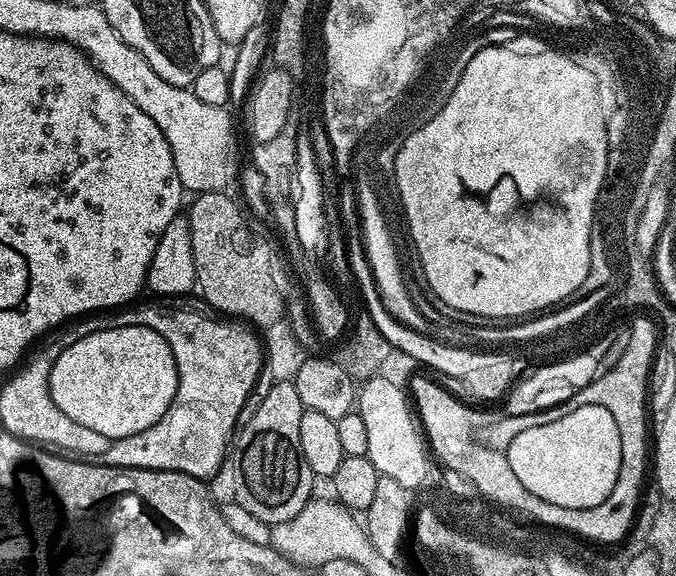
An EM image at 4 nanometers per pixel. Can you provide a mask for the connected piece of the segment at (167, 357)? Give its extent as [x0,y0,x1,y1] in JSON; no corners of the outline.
[47,326,178,442]

